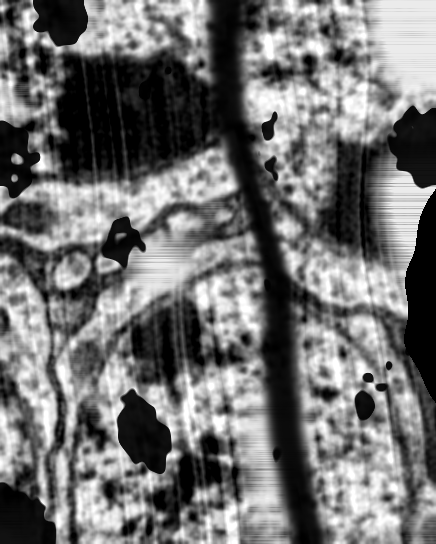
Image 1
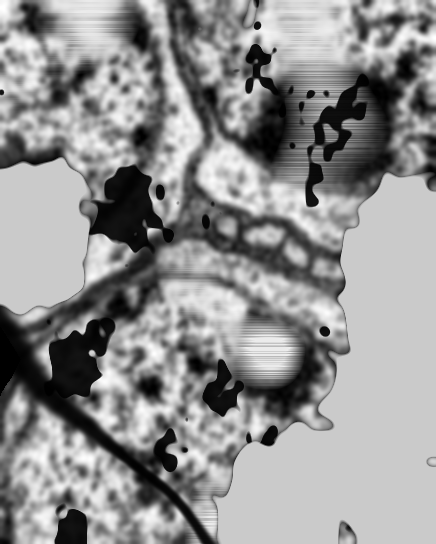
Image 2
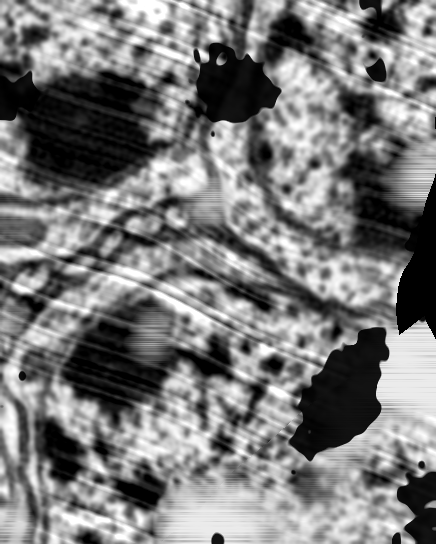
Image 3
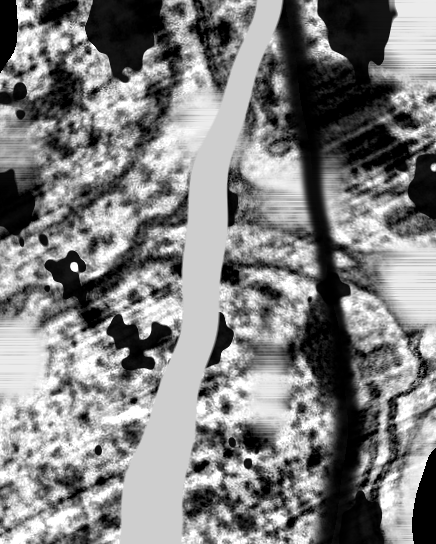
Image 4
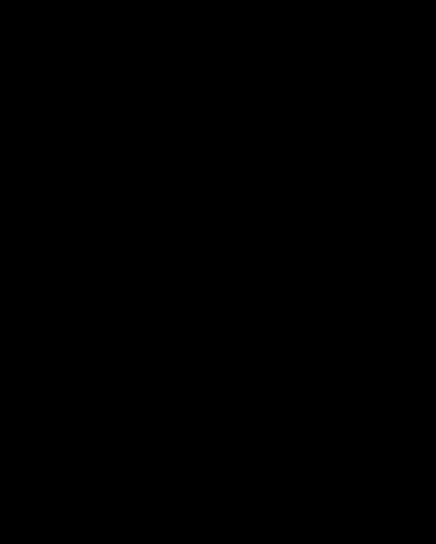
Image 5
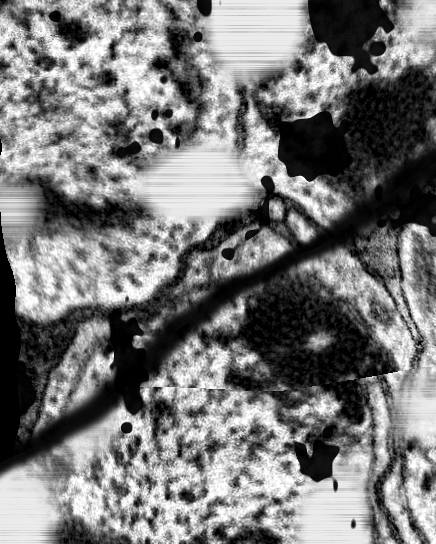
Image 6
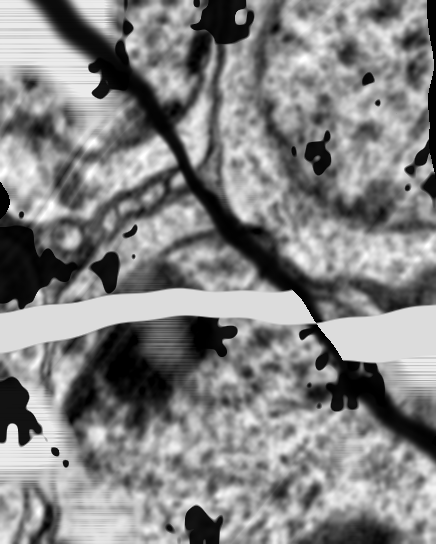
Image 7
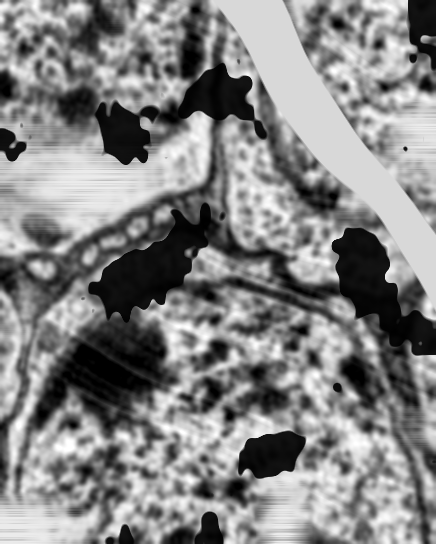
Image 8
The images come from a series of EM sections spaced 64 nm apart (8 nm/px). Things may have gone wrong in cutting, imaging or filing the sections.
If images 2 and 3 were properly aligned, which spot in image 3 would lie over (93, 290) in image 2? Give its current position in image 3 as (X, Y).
(311, 294)

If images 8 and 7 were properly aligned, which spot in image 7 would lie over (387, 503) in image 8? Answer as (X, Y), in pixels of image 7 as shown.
(433, 474)

